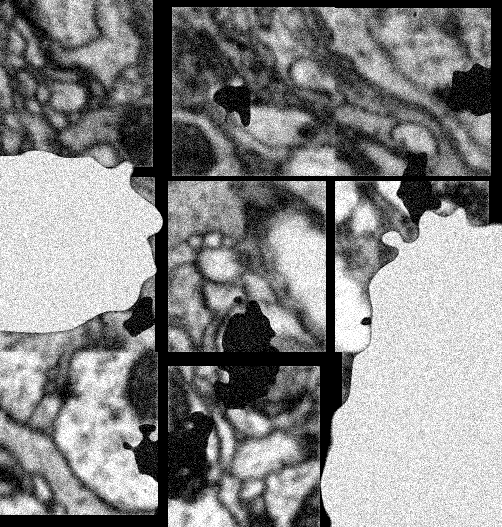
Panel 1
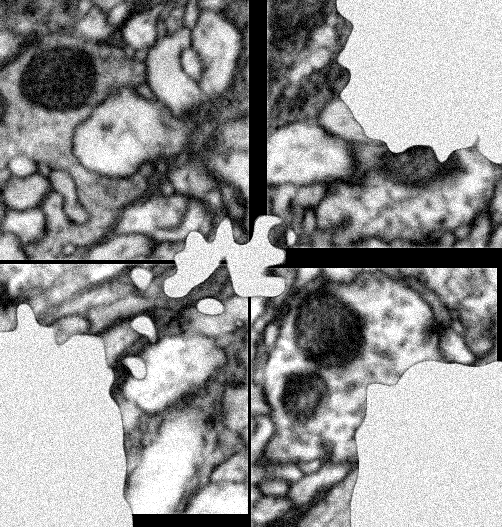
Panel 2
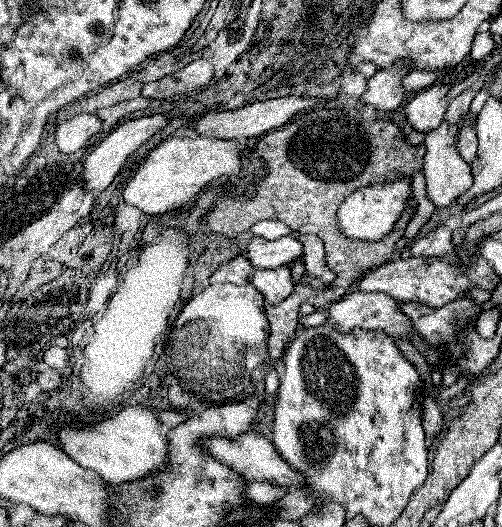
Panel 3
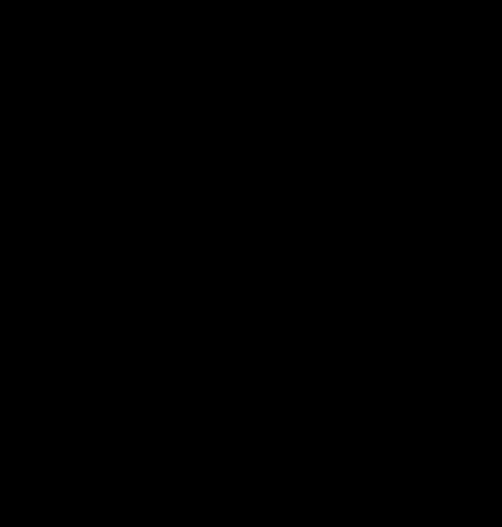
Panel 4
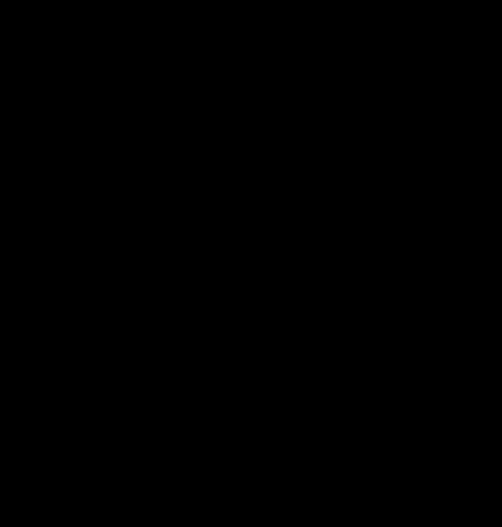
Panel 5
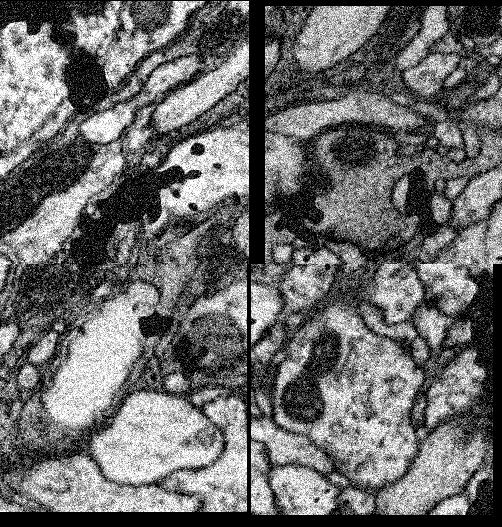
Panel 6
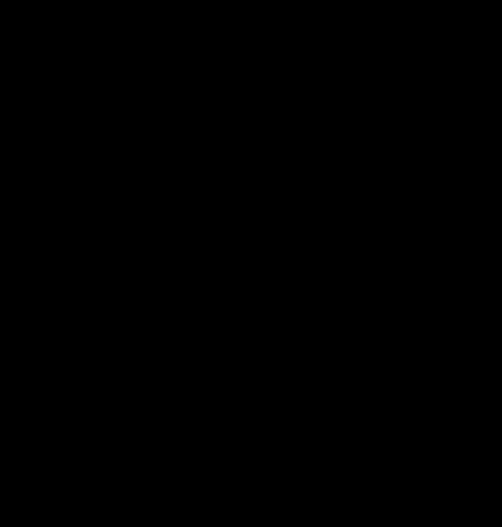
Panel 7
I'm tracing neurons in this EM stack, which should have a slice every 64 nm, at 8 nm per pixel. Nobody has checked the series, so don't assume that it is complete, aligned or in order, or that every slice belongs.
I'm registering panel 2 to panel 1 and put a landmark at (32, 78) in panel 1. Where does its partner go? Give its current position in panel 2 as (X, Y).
(170, 4)

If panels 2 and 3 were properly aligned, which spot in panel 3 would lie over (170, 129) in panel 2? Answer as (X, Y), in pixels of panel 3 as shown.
(428, 210)

